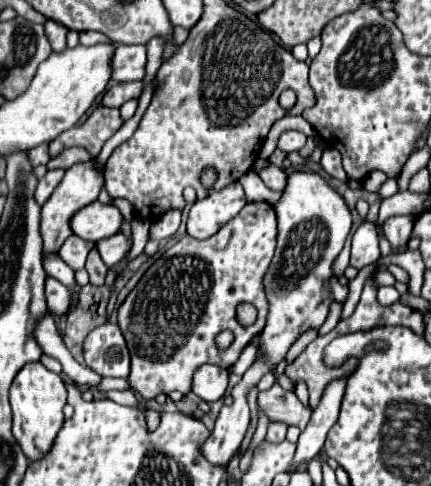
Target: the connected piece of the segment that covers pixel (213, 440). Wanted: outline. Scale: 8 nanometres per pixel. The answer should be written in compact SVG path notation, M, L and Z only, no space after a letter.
M290 173L284 195L274 205L274 211L278 217L278 243L274 261L270 263L270 269L264 277L268 297L268 319L264 331L260 333L260 357L242 375L242 381L232 389L230 395L234 403L230 407L222 407L214 431L200 445L202 455L216 465L228 465L248 431L250 409L246 397L250 389L256 387L266 373L272 373L272 369L284 361L288 349L304 331L318 329L326 321L330 305L334 301L334 295L330 291L330 279L334 277L332 265L338 253L342 251L352 227L352 215L342 195L338 195L318 173Z

